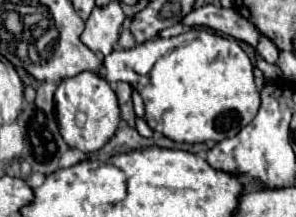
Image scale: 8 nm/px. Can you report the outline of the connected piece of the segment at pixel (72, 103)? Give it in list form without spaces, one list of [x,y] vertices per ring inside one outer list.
[[[83,71],[75,77],[63,79],[55,91],[55,109],[57,109],[57,121],[59,131],[65,139],[65,143],[73,149],[79,149],[83,153],[99,151],[117,131],[119,125],[119,105],[113,89],[109,83],[91,73]]]

